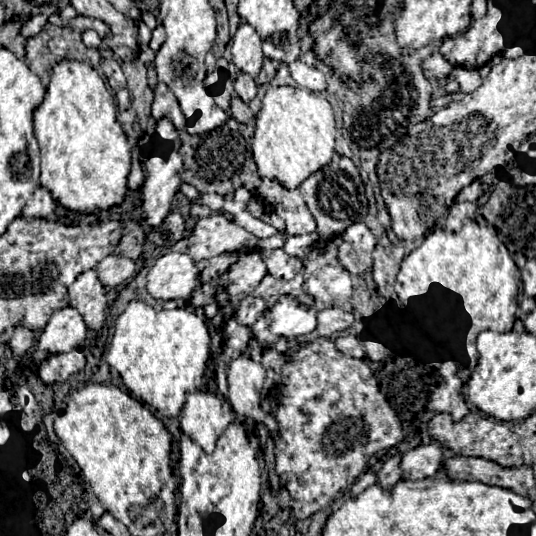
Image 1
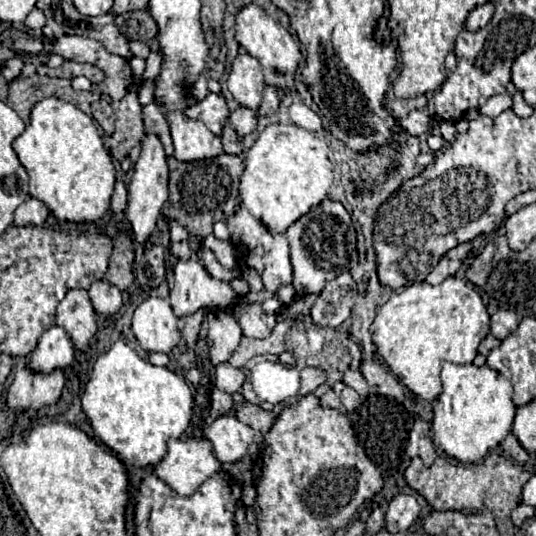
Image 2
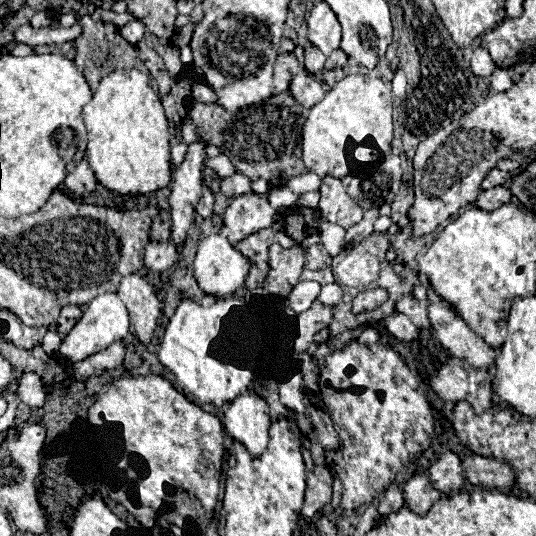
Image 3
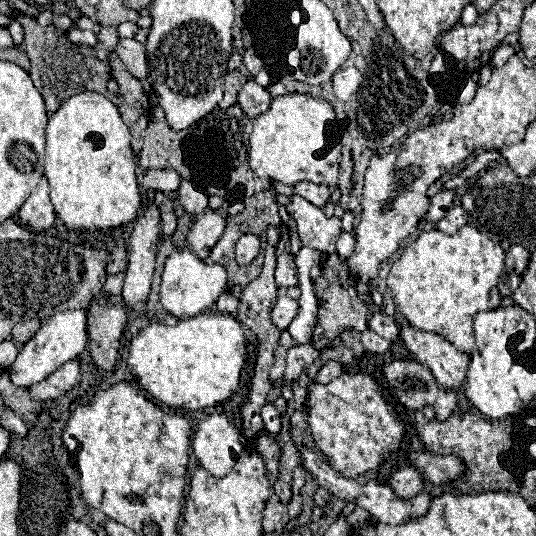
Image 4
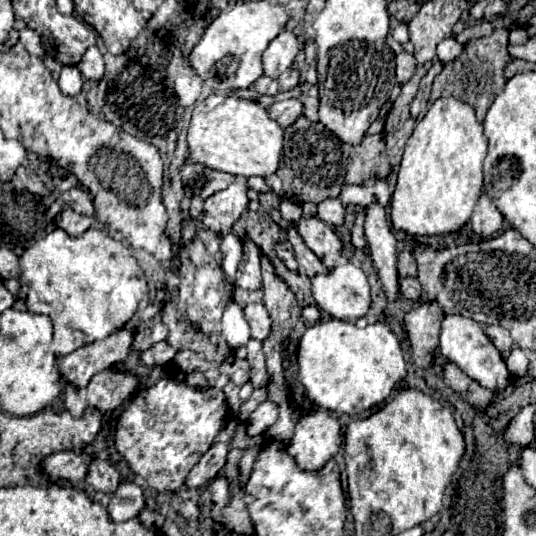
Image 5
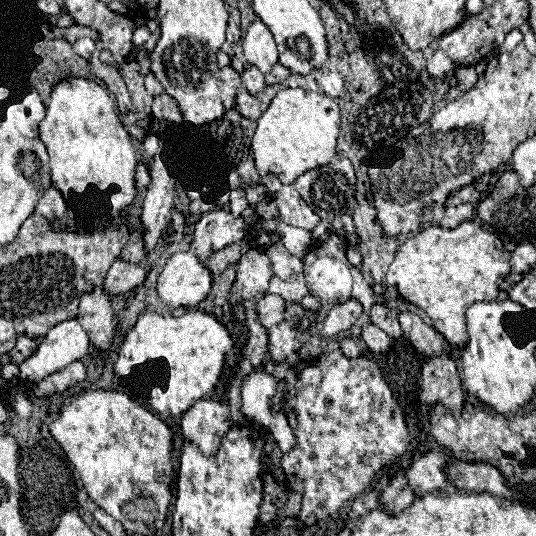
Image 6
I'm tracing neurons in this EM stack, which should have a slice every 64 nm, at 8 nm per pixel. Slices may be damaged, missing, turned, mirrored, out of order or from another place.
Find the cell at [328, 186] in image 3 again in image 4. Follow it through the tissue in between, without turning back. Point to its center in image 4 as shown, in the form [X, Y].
[316, 231]

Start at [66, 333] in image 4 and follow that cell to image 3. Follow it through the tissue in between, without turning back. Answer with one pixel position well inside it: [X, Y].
[106, 320]

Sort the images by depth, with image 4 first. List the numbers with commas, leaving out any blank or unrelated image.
4, 5, 3, 6, 1, 2

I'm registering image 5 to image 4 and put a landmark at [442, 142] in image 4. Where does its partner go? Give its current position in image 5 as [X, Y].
[86, 139]

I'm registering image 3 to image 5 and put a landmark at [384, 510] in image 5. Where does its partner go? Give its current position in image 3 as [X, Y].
[182, 496]

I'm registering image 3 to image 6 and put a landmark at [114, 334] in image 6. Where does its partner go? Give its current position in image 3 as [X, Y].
[154, 315]

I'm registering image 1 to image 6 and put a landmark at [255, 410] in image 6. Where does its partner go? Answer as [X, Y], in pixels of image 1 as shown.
[246, 406]

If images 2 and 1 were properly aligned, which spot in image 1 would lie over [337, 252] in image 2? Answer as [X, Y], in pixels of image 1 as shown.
[352, 203]

